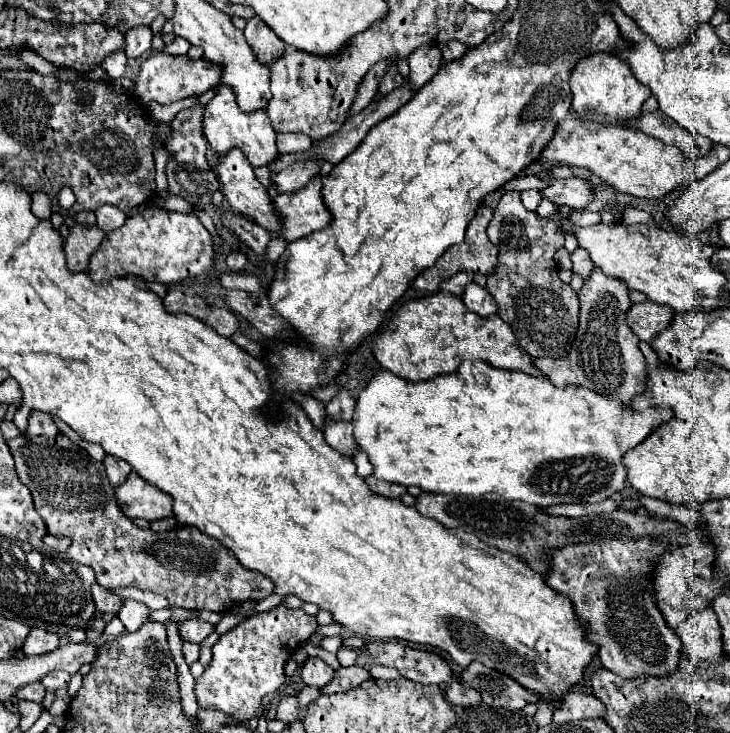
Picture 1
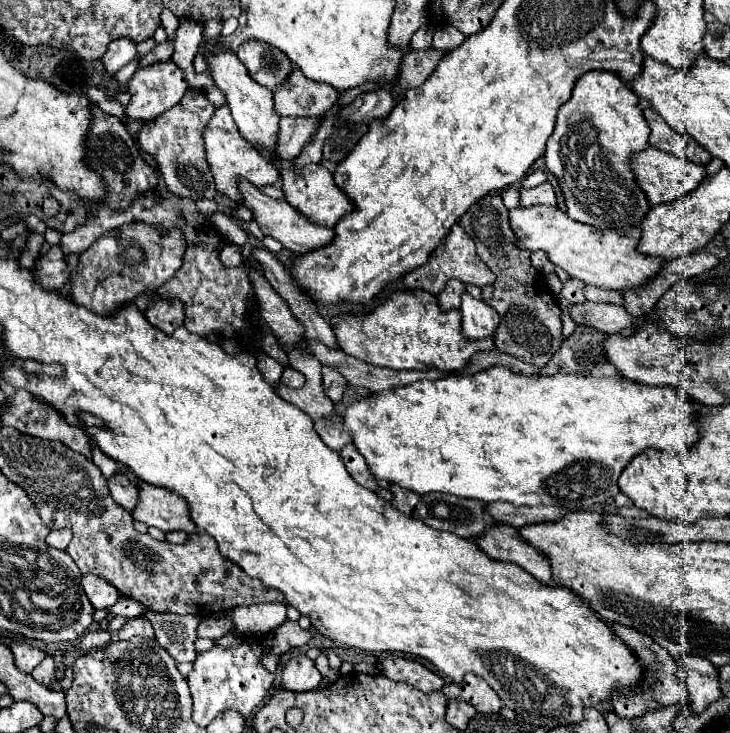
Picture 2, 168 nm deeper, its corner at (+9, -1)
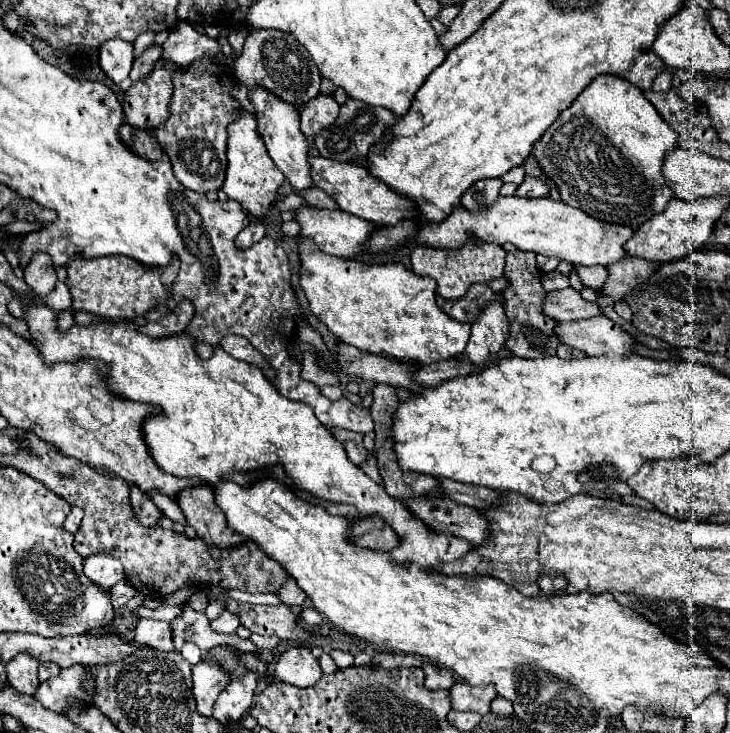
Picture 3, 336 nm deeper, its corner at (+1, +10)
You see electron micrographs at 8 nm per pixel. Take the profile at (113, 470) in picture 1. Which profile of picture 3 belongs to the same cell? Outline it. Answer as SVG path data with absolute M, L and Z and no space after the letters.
M131 486L131 506L133 506L135 518L139 524L143 524L145 528L157 528L159 526L163 512L137 486Z

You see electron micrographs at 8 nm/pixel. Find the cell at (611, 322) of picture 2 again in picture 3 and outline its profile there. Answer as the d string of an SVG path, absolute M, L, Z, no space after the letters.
M573 288L565 290L553 290L547 292L543 306L545 314L557 322L571 322L571 320L583 320L589 316L599 316L599 306L593 302L585 302L581 294Z

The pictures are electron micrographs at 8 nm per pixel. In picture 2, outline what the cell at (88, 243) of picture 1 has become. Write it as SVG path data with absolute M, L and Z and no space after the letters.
M51 247L47 255L43 255L37 261L35 273L39 277L39 283L47 287L49 291L57 291L61 287L67 287L71 281L71 269L65 261L65 253L61 253L61 247Z

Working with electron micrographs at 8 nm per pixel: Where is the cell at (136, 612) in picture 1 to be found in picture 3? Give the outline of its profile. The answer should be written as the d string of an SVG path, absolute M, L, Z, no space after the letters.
M143 618L137 624L135 630L135 642L139 646L149 646L157 648L161 652L173 652L173 634L171 634L171 624L161 622L161 620L151 620Z

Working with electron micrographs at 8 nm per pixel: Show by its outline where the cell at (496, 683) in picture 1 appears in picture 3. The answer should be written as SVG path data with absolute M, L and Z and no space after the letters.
M465 682L453 684L451 692L451 708L459 712L479 712L487 714L491 700L497 696L493 684L479 688L479 686L469 686Z

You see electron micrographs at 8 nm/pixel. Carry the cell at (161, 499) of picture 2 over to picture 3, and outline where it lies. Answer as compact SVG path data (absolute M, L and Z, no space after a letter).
M209 486L185 488L177 496L177 504L181 506L187 524L197 532L201 540L205 540L205 544L217 544L219 548L231 548L235 544L251 542L251 538L245 538L227 526L225 514L215 504L213 488Z

